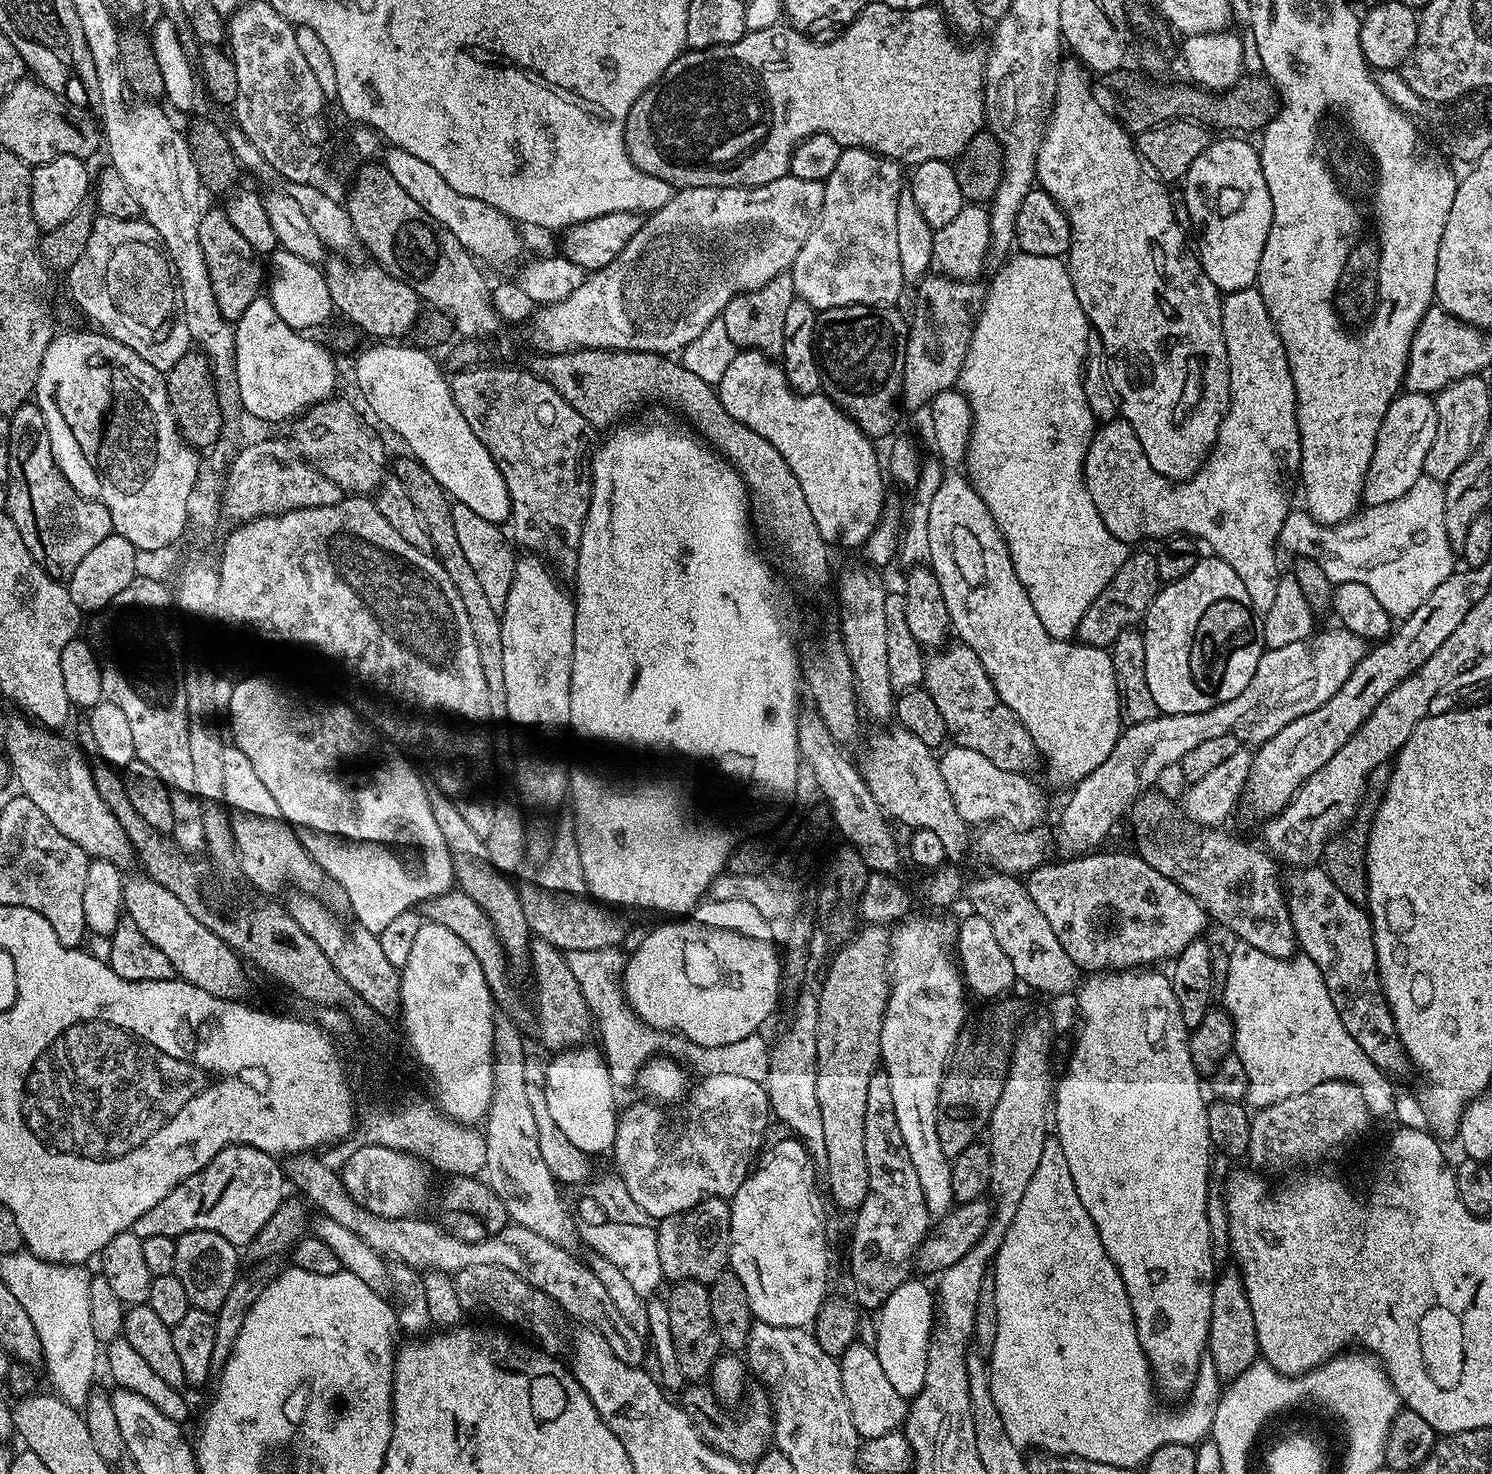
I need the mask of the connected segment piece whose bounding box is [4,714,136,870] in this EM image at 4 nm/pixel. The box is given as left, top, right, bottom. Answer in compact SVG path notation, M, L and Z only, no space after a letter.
M15 714L8 720L4 728L4 748L10 761L10 772L20 783L19 791L50 822L58 834L66 834L70 842L82 846L84 853L92 860L109 860L122 870L128 870L136 860L136 852L132 849L130 838L126 838L126 830L114 818L110 806L102 802L98 794L98 786L94 786L92 764L87 760L85 749L75 739L67 740L59 731L49 730L23 715Z

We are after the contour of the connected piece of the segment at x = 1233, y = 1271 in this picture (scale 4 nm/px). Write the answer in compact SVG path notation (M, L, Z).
M1235 1266L1221 1267L1216 1278L1210 1306L1207 1355L1224 1382L1237 1380L1260 1356L1258 1330L1254 1330L1254 1310L1250 1310L1250 1298L1246 1298L1244 1280Z

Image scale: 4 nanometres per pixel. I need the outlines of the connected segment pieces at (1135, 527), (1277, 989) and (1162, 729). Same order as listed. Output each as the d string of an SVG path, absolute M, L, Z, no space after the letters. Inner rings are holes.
M1259 287L1229 292L1223 301L1222 334L1226 338L1230 366L1230 402L1207 462L1188 480L1168 480L1150 466L1142 450L1142 442L1138 442L1128 421L1117 418L1101 423L1092 435L1084 459L1084 485L1094 506L1098 506L1098 514L1102 514L1102 522L1106 522L1106 530L1110 530L1114 538L1135 542L1152 540L1155 536L1171 538L1183 534L1200 542L1205 540L1212 547L1211 555L1226 562L1226 566L1242 578L1242 586L1246 586L1246 594L1250 594L1254 610L1262 614L1270 610L1278 590L1282 575L1282 569L1276 565L1278 541L1282 522L1286 522L1293 507L1292 487L1297 487L1300 475L1296 391L1282 338L1278 338L1278 330L1266 310L1266 302L1262 302Z
M1236 942L1233 945L1228 956L1228 977L1224 980L1222 1004L1234 1026L1234 1054L1242 1058L1242 1066L1246 1069L1247 1103L1259 1110L1286 1098L1294 1098L1294 1094L1306 1094L1306 1090L1314 1090L1314 1086L1322 1086L1322 1082L1349 1080L1362 1090L1362 1098L1373 1117L1390 1115L1396 1108L1396 1088L1392 1085L1395 1083L1381 1068L1376 1068L1374 1062L1366 1058L1362 1046L1350 1038L1350 1030L1342 1026L1342 1018L1338 1018L1338 1010L1334 1010L1334 1002L1330 1002L1326 982L1313 960L1303 954L1283 960L1264 954L1249 944Z
M1342 626L1335 627L1328 628L1325 632L1317 631L1304 640L1290 642L1290 646L1278 646L1265 650L1262 658L1258 658L1258 670L1254 670L1254 678L1250 678L1250 686L1246 686L1246 690L1242 690L1238 698L1230 698L1230 702L1219 704L1198 714L1174 714L1173 716L1161 714L1155 716L1150 722L1127 725L1121 731L1114 750L1110 750L1110 758L1106 758L1106 762L1102 762L1098 770L1079 780L1071 789L1072 797L1069 798L1068 805L1060 816L1061 842L1069 844L1072 848L1080 848L1076 850L1088 850L1093 846L1101 845L1098 843L1115 826L1116 819L1123 812L1125 815L1134 801L1159 781L1162 770L1166 766L1180 763L1180 759L1190 754L1194 746L1207 742L1210 738L1226 738L1227 736L1238 738L1245 745L1252 744L1248 746L1259 746L1296 718L1301 718L1312 710L1318 710L1322 702L1330 702L1330 698L1334 698L1334 694L1342 690L1342 682L1350 678L1354 666L1362 662L1362 658L1370 649L1369 641L1358 634Z

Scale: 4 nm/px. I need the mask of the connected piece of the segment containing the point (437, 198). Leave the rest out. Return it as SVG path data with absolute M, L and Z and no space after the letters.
M389 147L387 151L382 156L382 163L390 178L394 178L394 182L398 182L398 186L402 186L402 190L406 190L406 194L410 194L410 198L414 198L414 202L418 202L418 206L422 206L422 210L430 214L430 218L442 222L442 226L446 226L479 263L486 266L488 264L496 270L504 270L519 260L522 254L522 238L515 221L481 199L459 194L442 173L430 166L430 162L422 162L422 158L406 154L406 150L401 148Z

